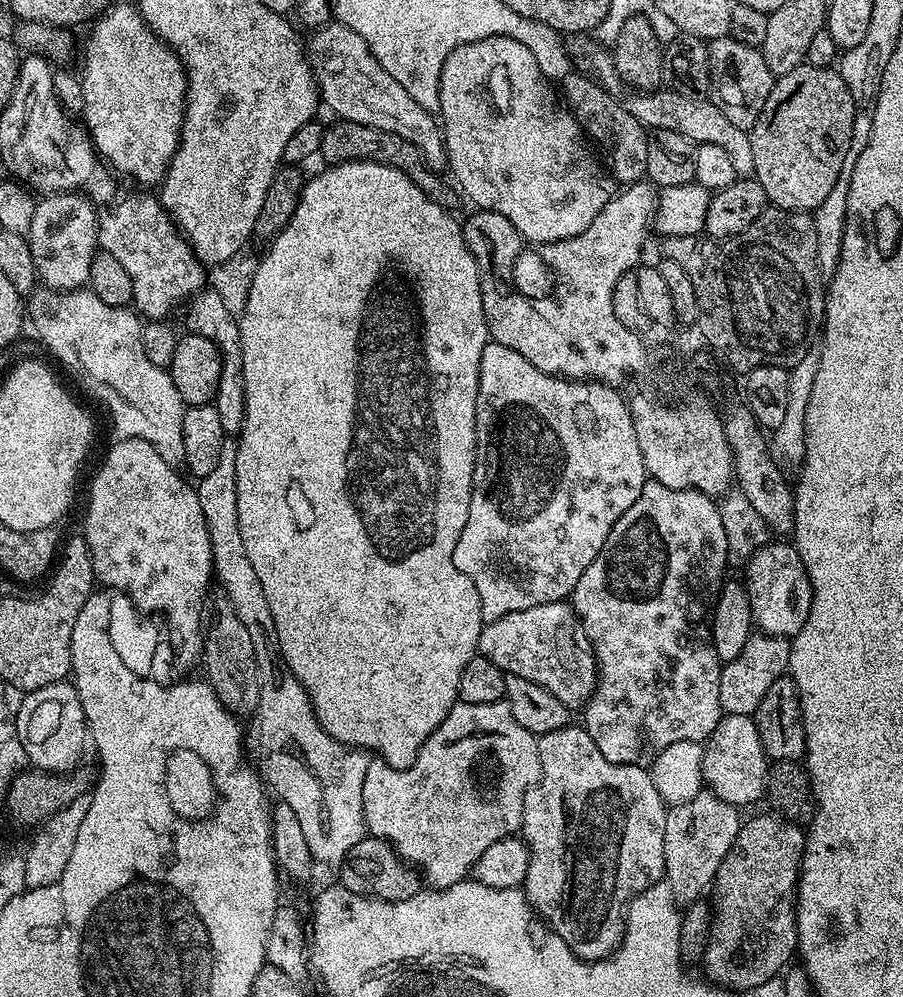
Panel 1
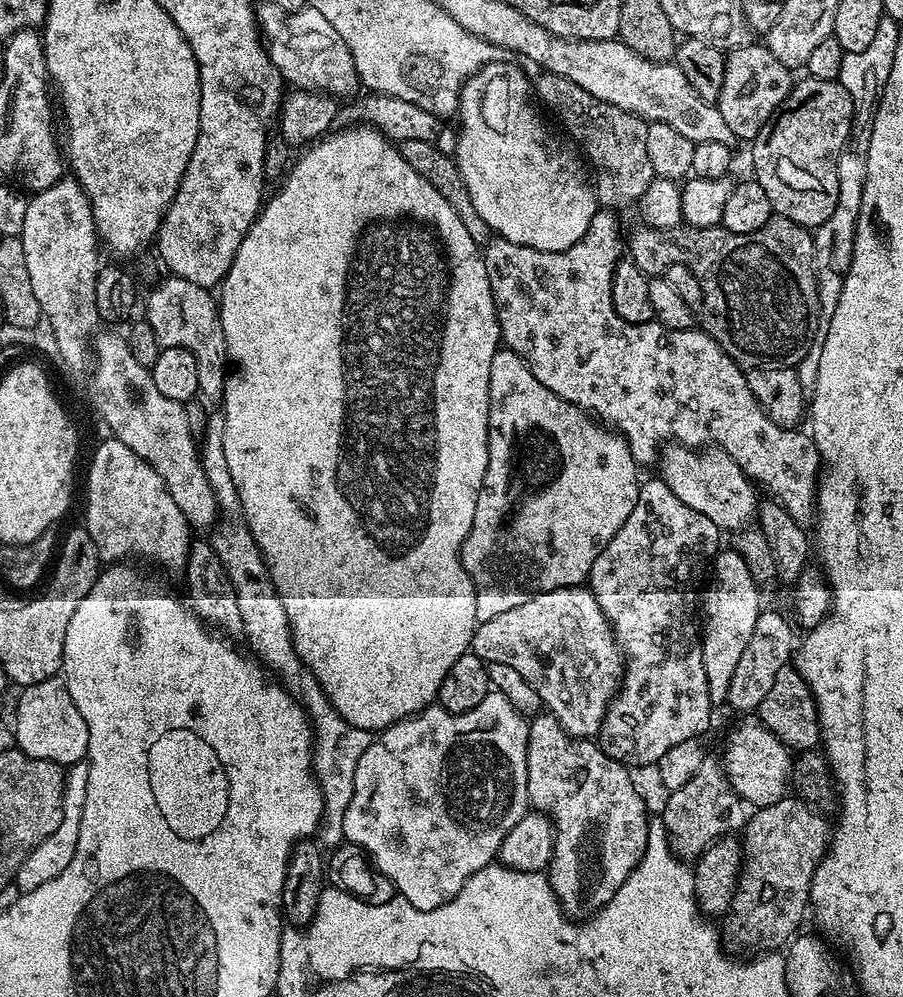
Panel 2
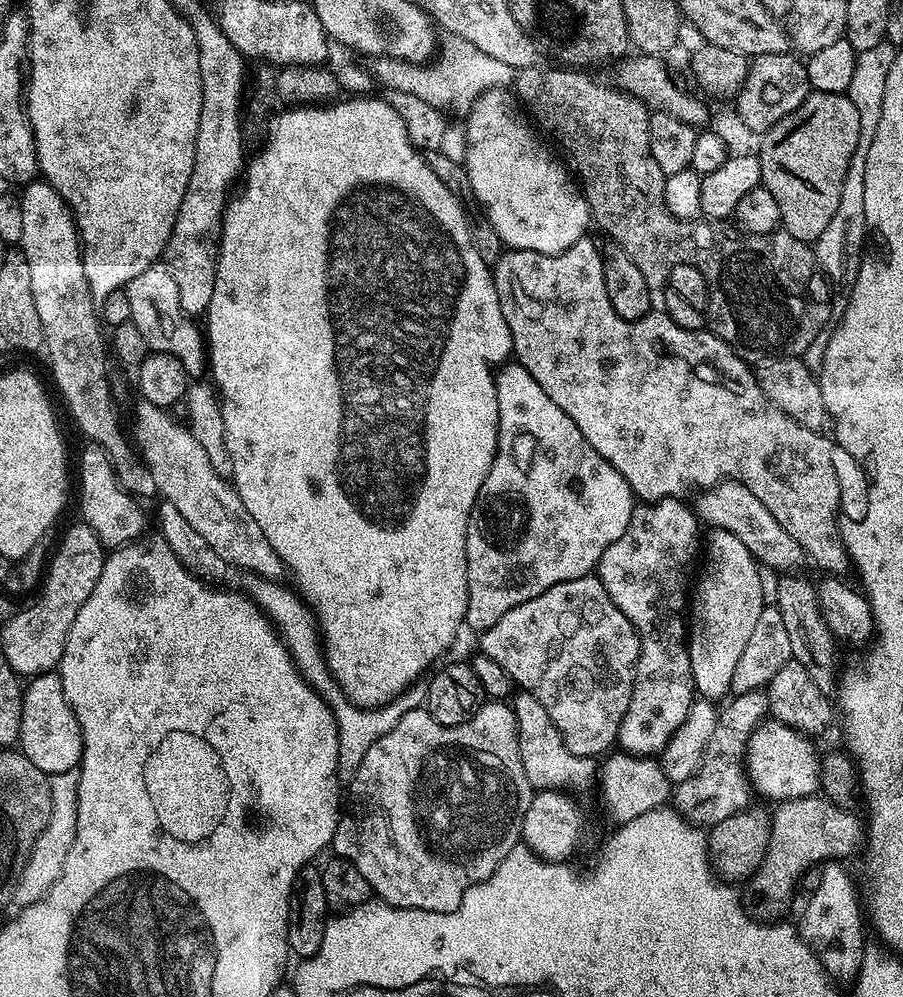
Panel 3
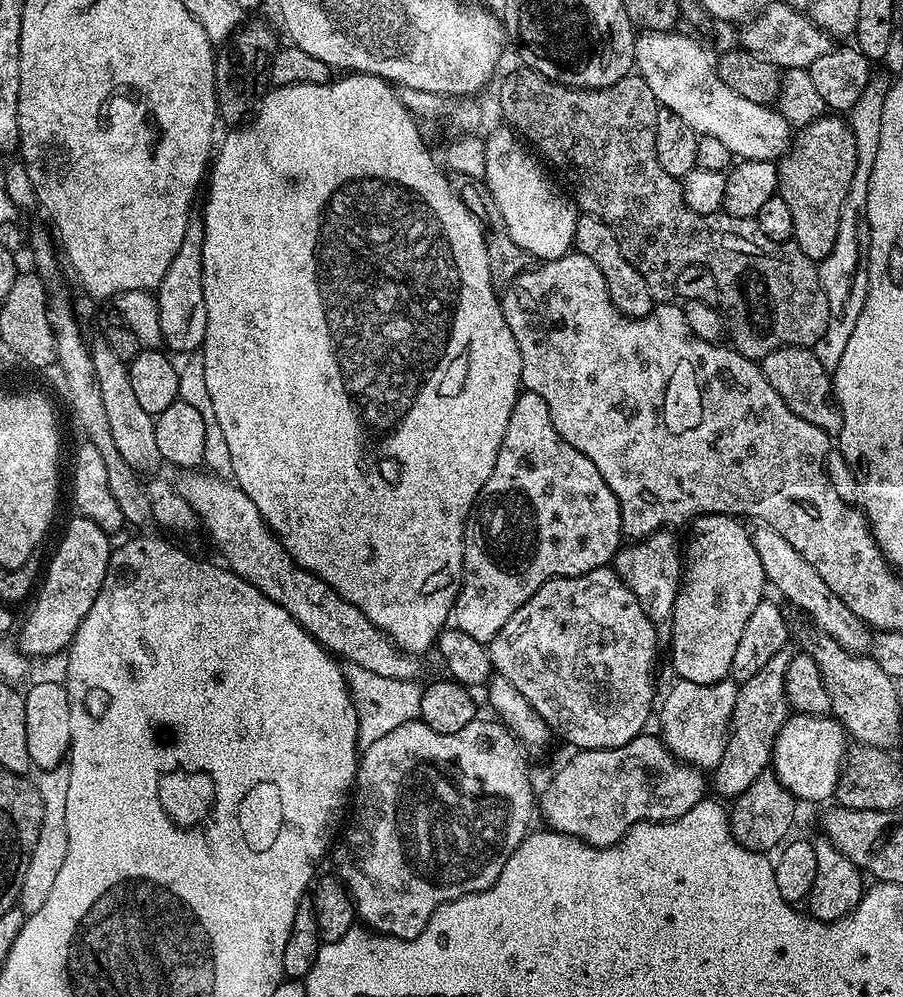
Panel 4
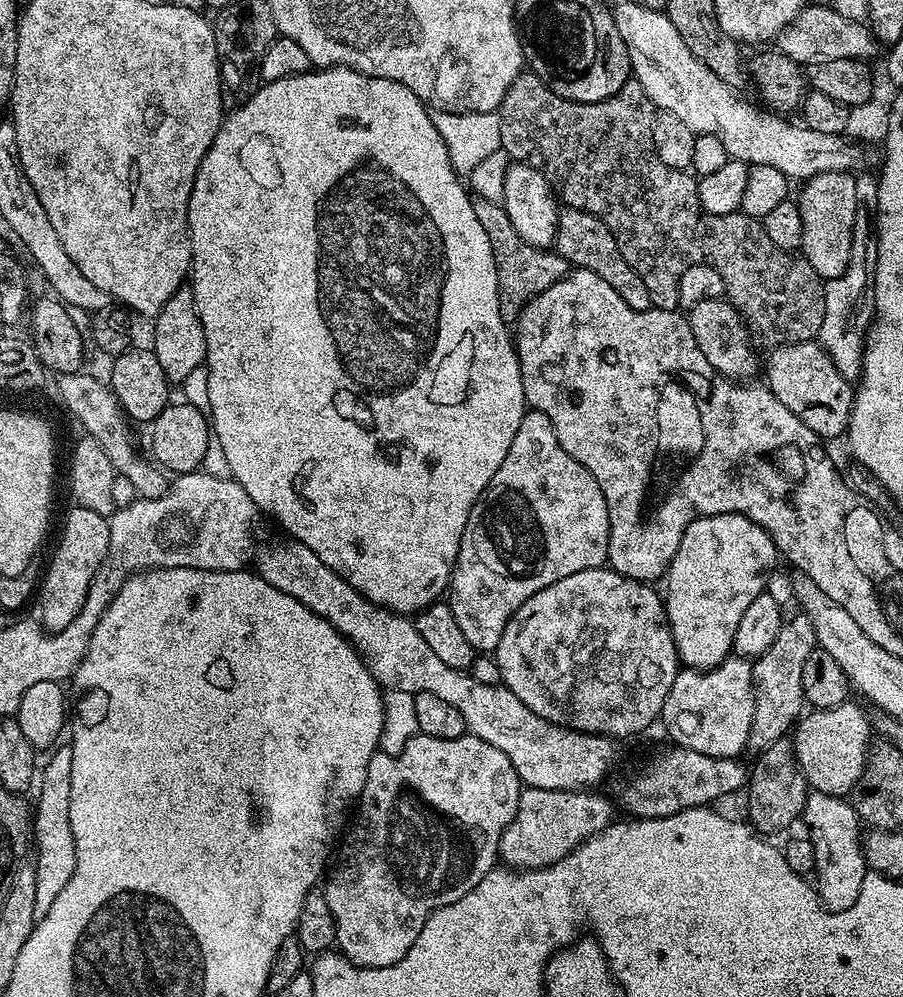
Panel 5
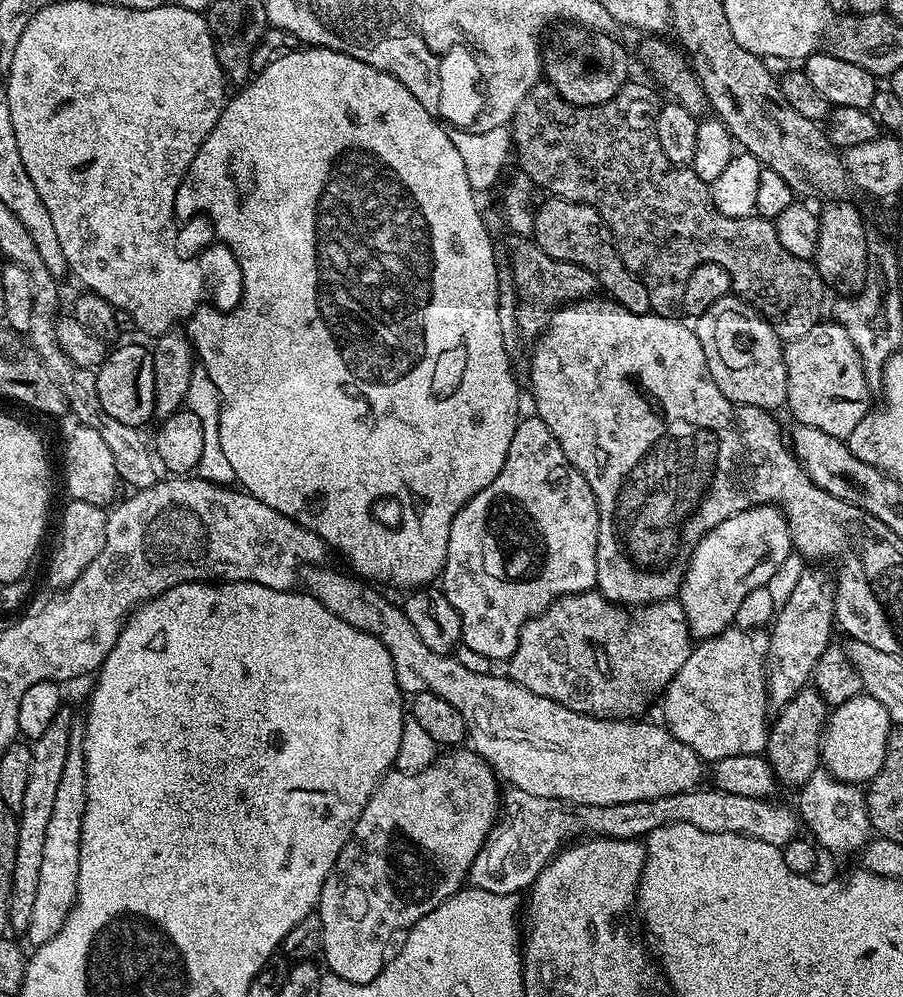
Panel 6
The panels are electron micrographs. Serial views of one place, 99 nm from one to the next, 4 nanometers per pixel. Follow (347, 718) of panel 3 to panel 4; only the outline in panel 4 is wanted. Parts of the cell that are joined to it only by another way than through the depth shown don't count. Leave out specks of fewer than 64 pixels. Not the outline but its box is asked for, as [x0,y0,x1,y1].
[343,664,424,749]

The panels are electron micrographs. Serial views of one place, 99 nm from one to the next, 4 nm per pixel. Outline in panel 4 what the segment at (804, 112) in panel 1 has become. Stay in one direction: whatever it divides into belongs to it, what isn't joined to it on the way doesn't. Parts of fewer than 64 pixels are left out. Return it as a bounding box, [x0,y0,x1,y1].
[778,114,858,261]

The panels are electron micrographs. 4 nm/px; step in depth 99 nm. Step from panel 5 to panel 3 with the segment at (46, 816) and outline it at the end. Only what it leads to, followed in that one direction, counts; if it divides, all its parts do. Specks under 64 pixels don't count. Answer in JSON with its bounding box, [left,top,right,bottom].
[12,768,78,909]

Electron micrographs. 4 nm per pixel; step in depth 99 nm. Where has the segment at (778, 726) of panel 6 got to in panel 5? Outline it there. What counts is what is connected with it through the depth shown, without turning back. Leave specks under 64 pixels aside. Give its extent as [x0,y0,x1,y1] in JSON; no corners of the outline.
[746,738,810,833]

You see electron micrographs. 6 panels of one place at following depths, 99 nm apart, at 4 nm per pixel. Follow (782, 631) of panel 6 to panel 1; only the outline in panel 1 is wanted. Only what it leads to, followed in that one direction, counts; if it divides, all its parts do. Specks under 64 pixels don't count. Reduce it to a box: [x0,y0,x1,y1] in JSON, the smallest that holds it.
[663,790,742,905]

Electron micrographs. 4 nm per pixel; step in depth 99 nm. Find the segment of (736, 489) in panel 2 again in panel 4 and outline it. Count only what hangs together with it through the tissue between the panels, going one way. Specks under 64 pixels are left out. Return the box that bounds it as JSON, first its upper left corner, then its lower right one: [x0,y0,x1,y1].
[750,526,870,654]

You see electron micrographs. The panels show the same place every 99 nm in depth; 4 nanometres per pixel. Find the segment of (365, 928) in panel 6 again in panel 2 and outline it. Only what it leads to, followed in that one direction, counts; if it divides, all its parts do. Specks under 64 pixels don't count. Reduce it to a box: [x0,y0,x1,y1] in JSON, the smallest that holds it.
[344,690,529,910]

